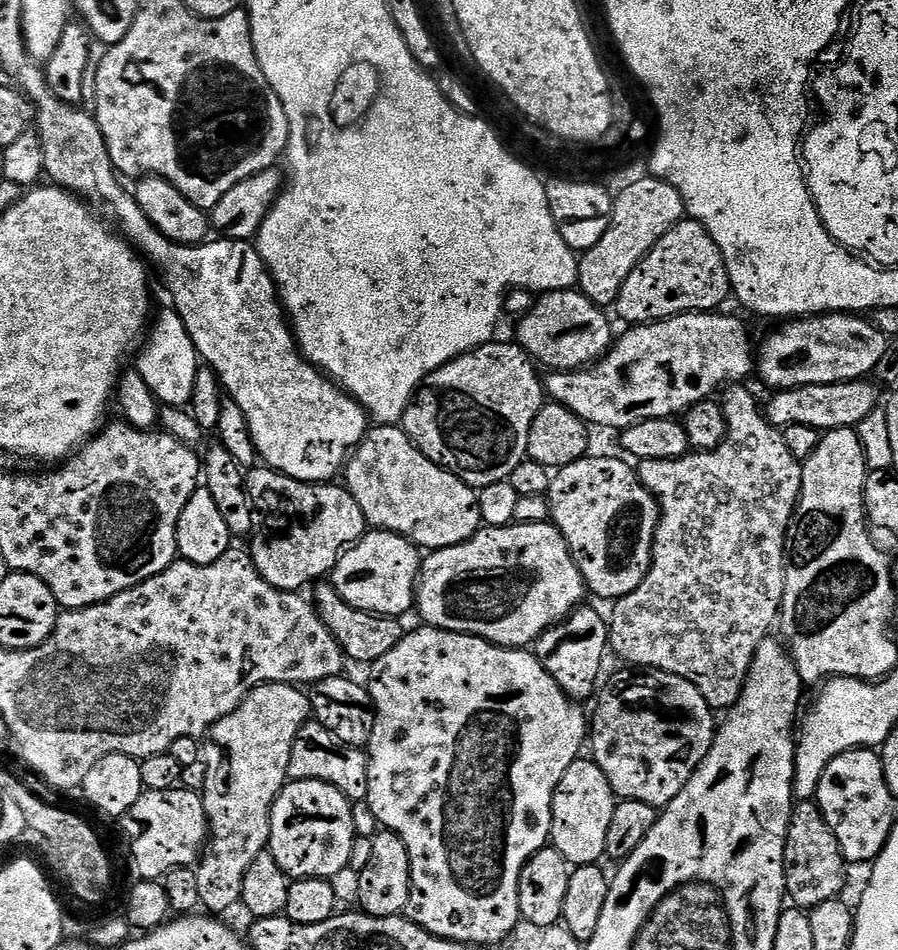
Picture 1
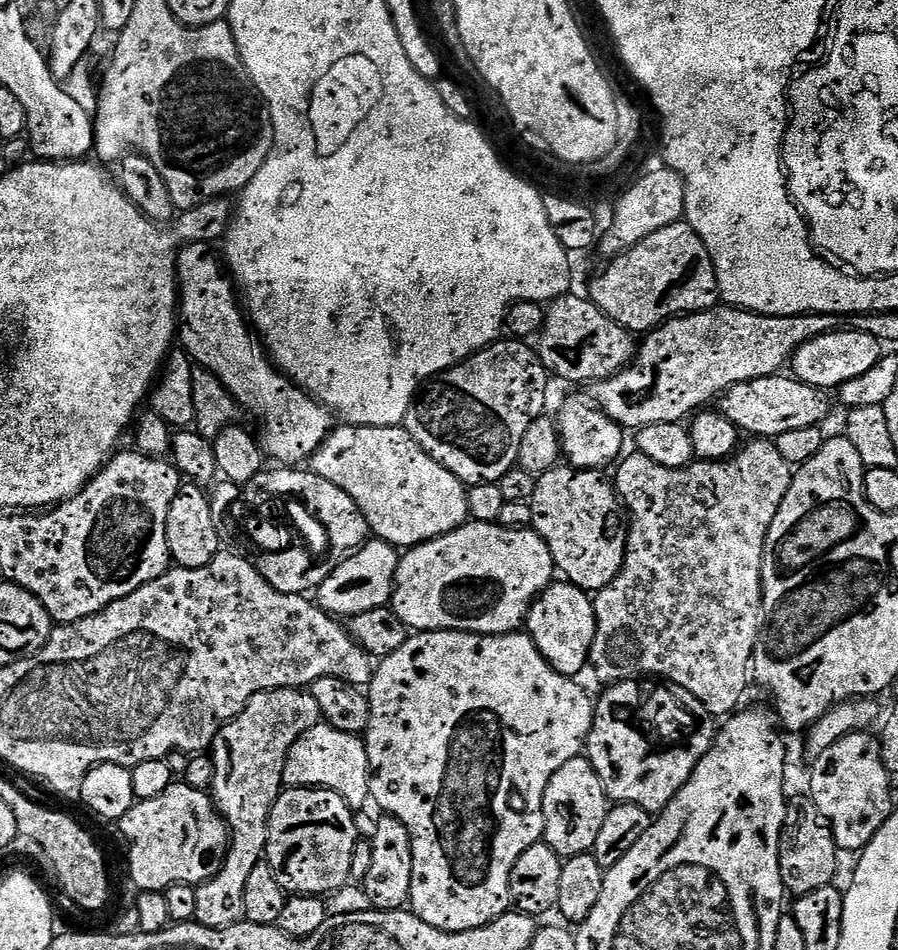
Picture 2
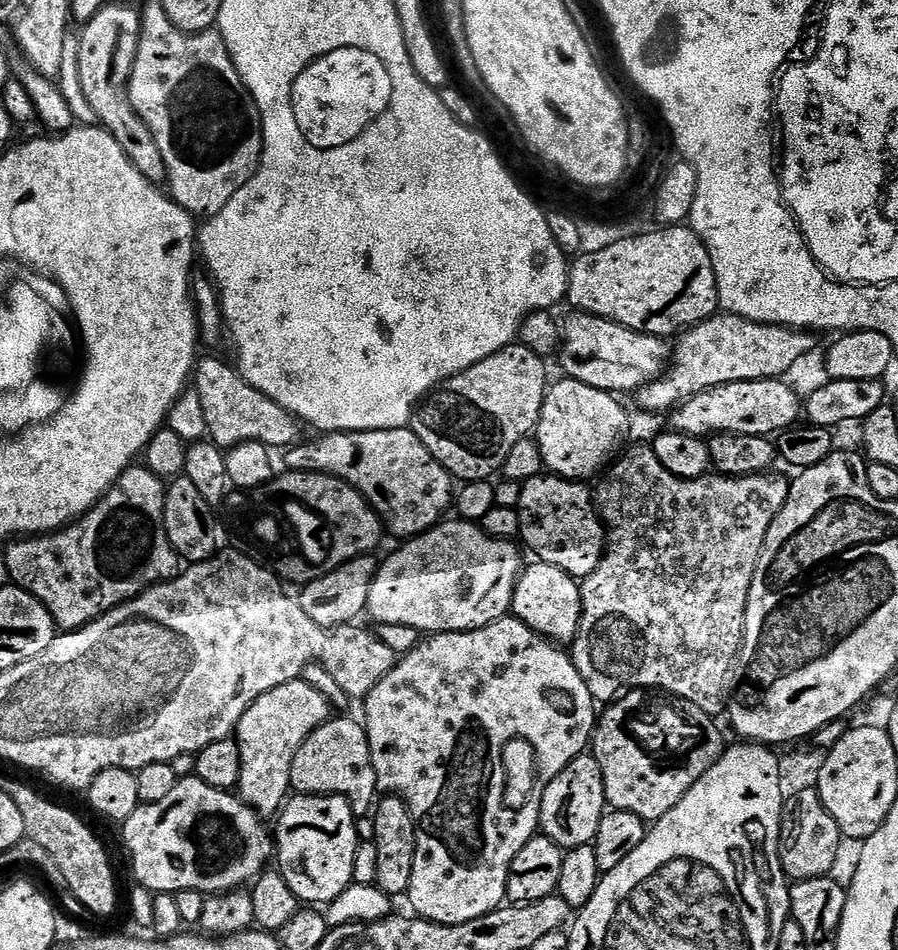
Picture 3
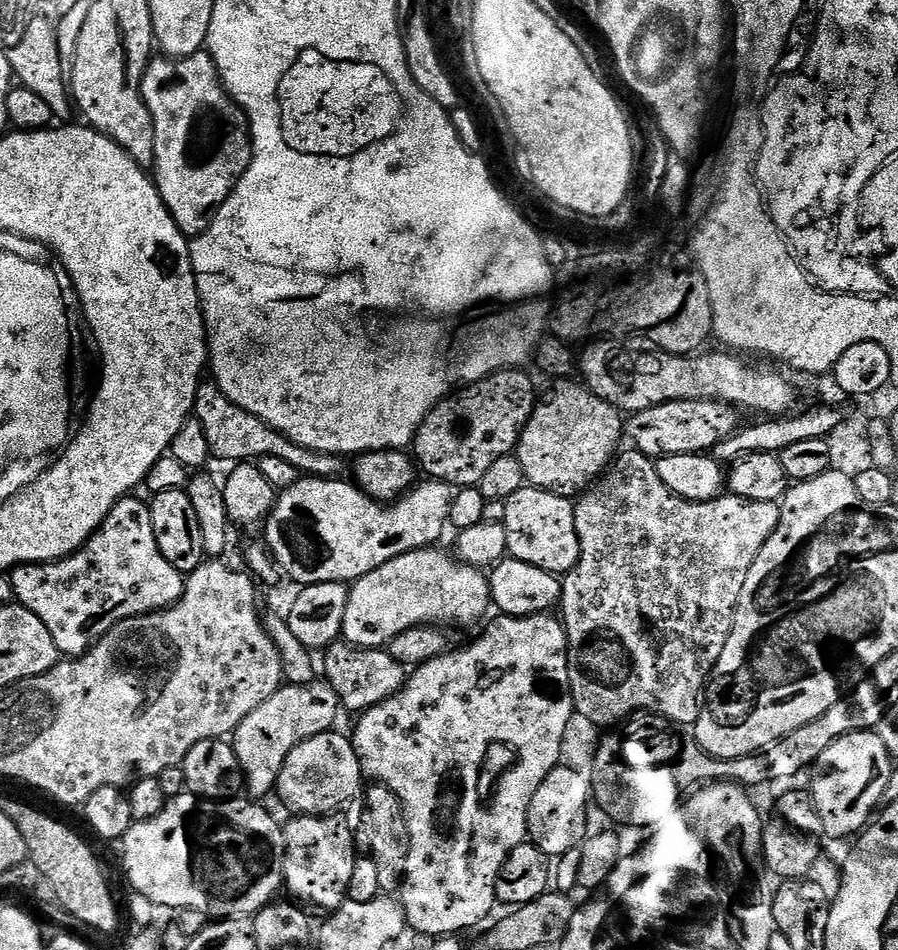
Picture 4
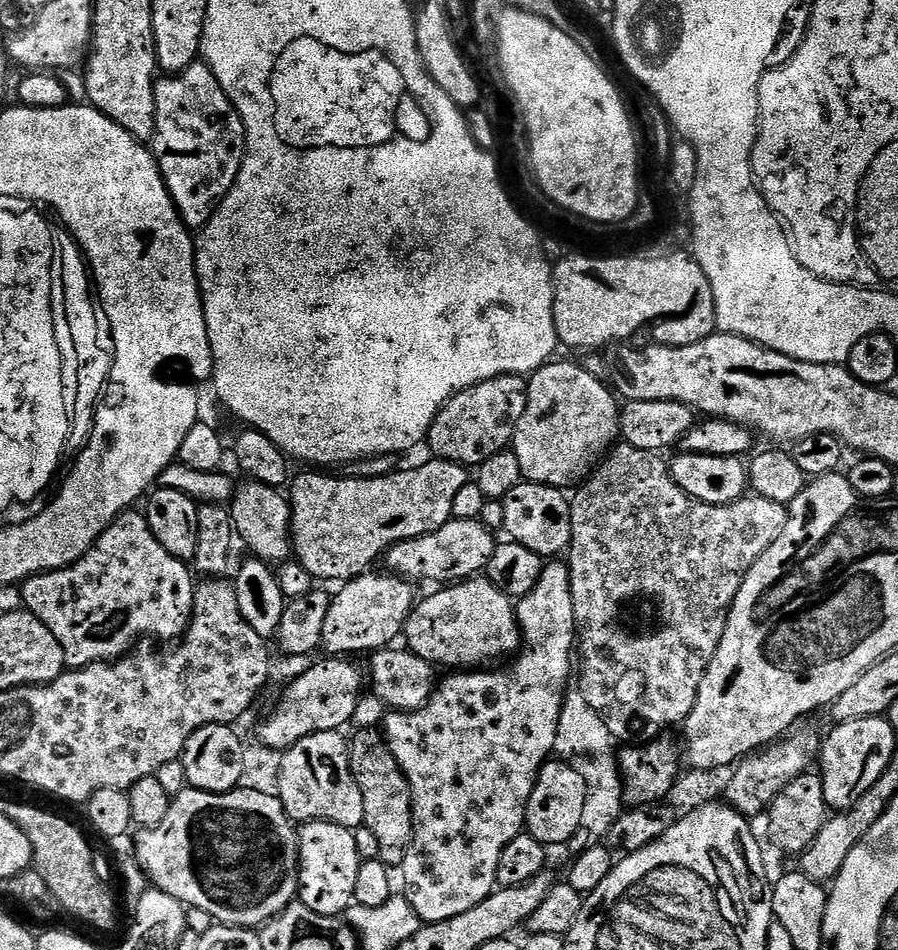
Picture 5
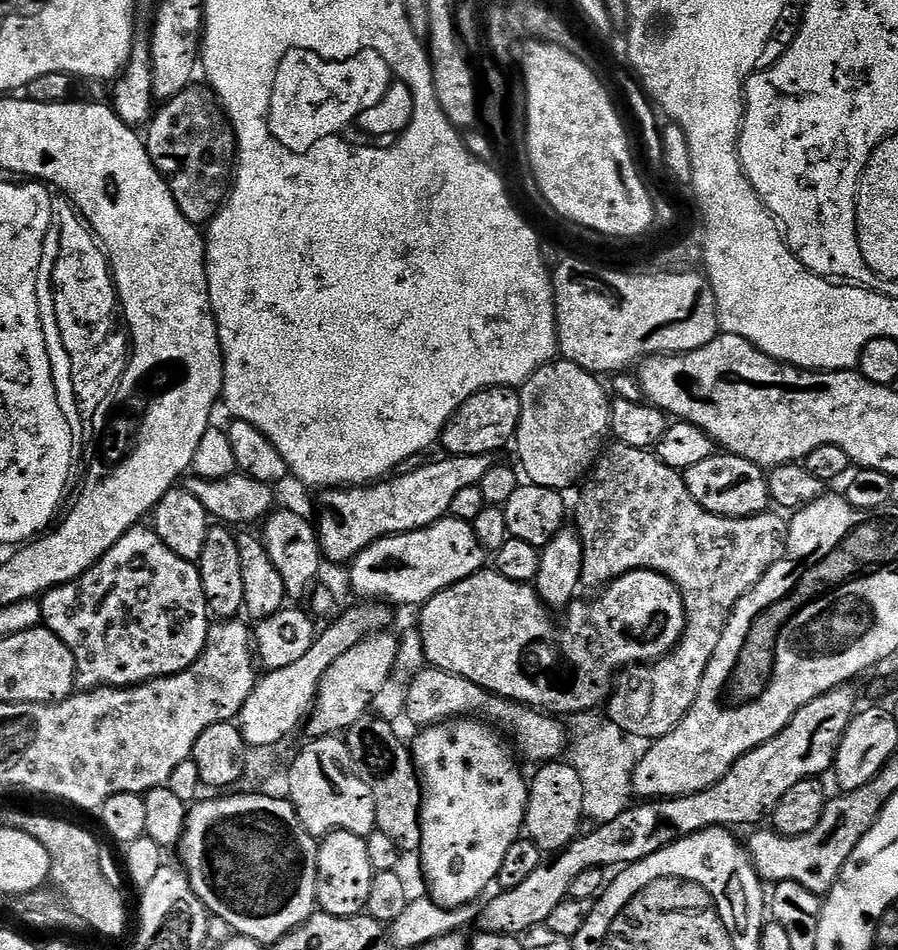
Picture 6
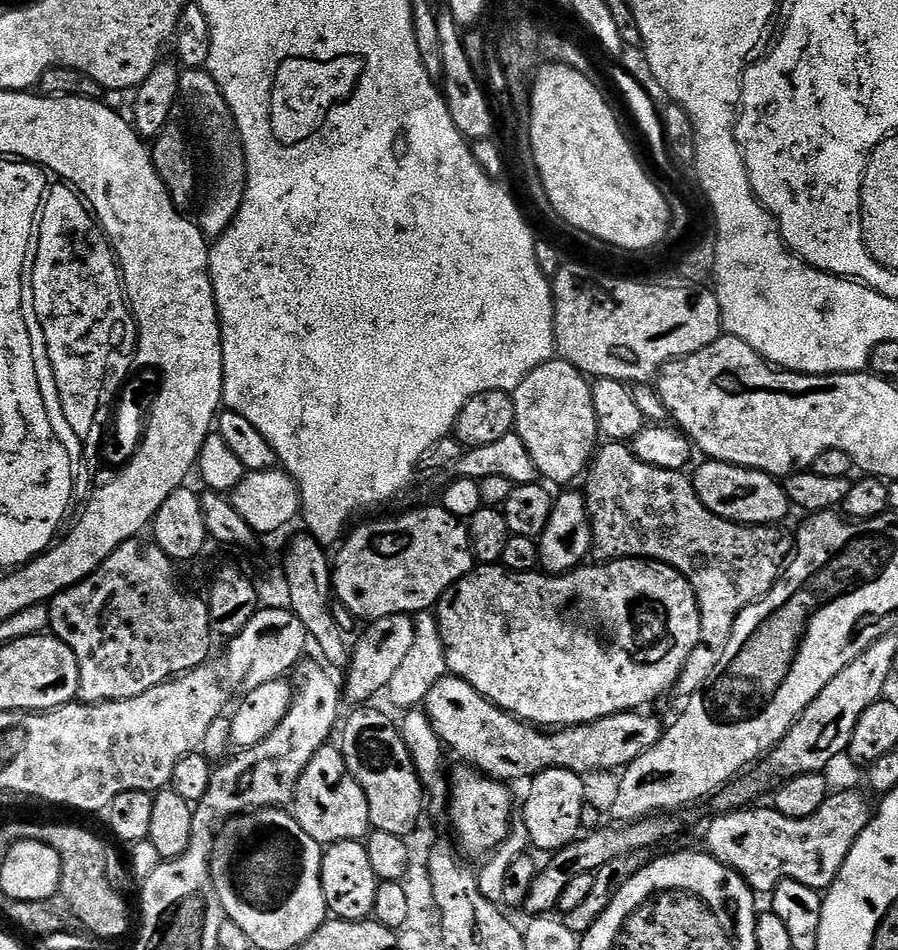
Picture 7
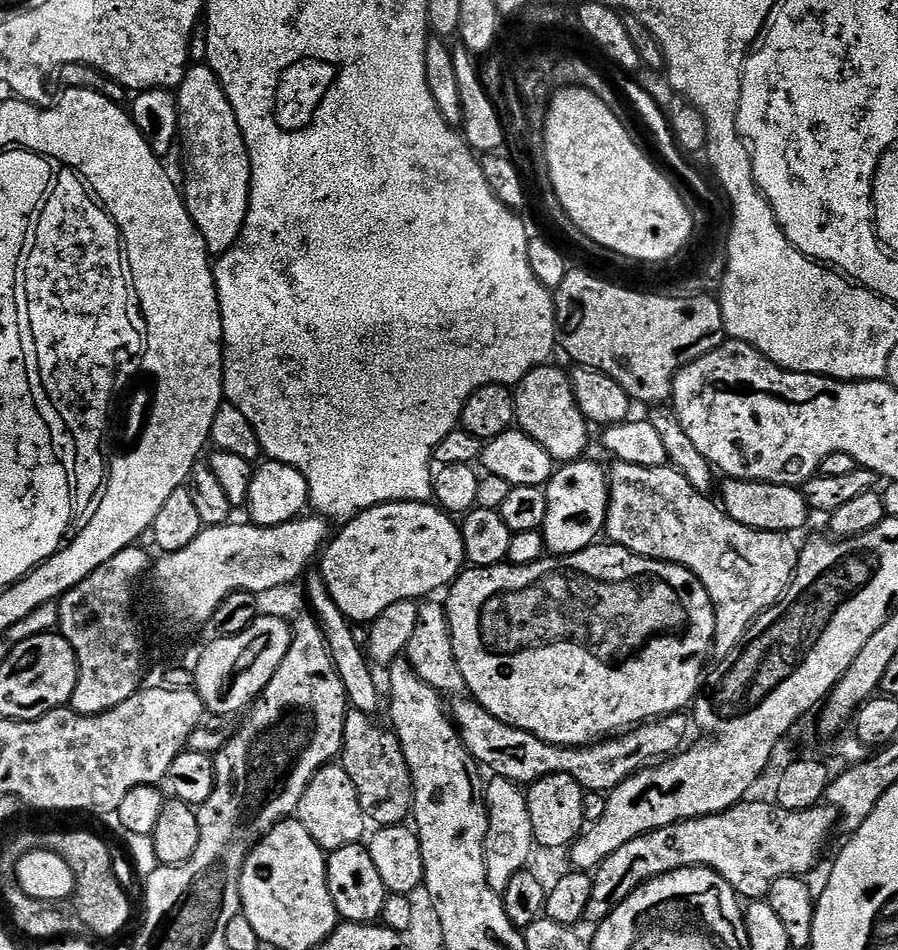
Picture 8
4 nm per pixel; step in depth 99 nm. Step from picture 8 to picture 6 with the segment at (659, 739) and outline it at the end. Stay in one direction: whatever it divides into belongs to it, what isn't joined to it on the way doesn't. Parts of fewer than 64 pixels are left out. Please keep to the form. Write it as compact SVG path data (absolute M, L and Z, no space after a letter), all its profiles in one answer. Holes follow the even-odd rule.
M431 666L425 667L407 681L407 691L406 720L416 724L417 729L457 718L480 717L488 722L500 720L499 727L506 733L515 755L521 761L529 760L532 766L543 766L559 761L565 755L569 733L566 731L565 721L560 721L563 719L544 710L529 708L526 704L517 704L514 700L507 700L505 696L493 696L482 686L466 678L458 678L458 674L443 672Z

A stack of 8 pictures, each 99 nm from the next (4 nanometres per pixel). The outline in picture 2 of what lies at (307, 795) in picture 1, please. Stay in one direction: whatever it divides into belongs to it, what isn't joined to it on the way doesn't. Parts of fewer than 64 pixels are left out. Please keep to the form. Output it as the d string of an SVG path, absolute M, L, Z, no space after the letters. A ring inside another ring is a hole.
M288 788L281 791L268 819L266 863L274 869L285 893L327 897L349 883L357 835L353 809L328 788Z

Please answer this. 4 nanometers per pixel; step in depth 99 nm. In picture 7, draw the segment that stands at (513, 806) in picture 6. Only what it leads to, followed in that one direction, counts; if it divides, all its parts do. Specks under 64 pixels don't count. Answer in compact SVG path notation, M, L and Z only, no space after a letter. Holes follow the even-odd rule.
M460 766L456 773L451 773L450 803L447 808L449 807L448 816L452 819L452 828L456 831L454 844L461 853L469 852L472 856L483 857L507 838L514 824L512 796L508 793L508 788L507 783L493 780L471 766Z

